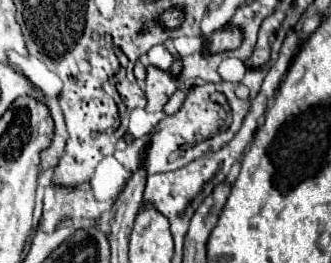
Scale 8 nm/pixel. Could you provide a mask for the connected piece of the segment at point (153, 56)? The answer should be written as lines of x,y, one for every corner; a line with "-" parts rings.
158,44
158,46
152,46
150,52
148,52
148,62
154,64
154,66
160,66
162,70
168,70
170,64
174,62
174,56
170,54
170,50
164,46
164,44

